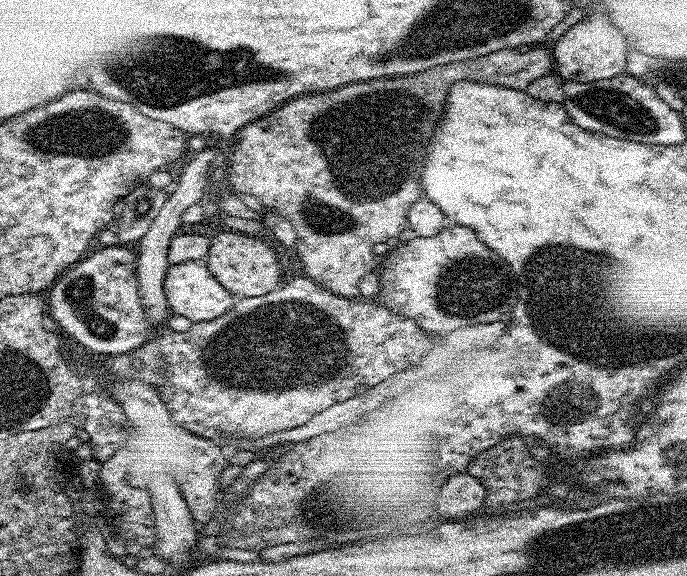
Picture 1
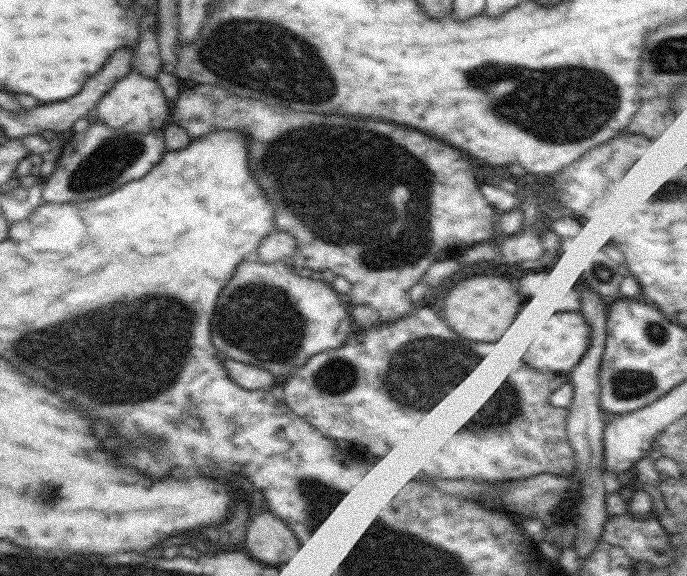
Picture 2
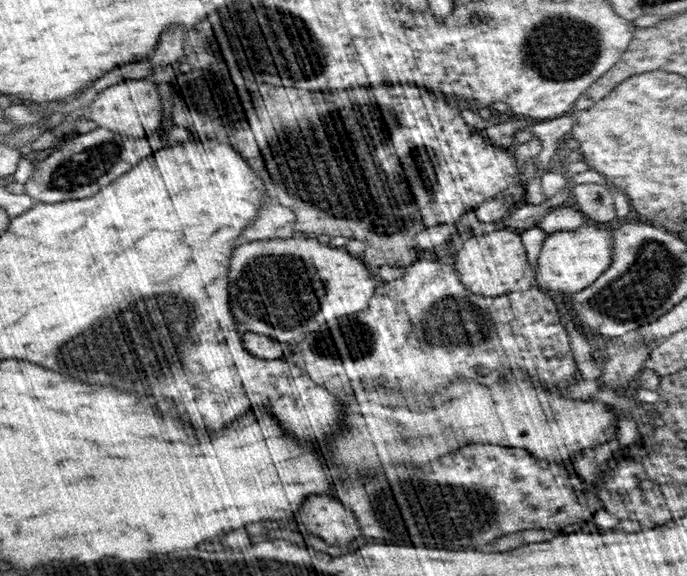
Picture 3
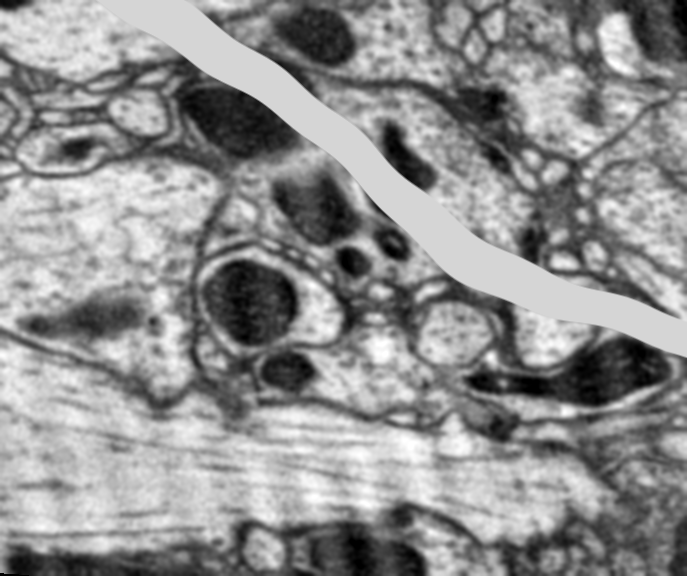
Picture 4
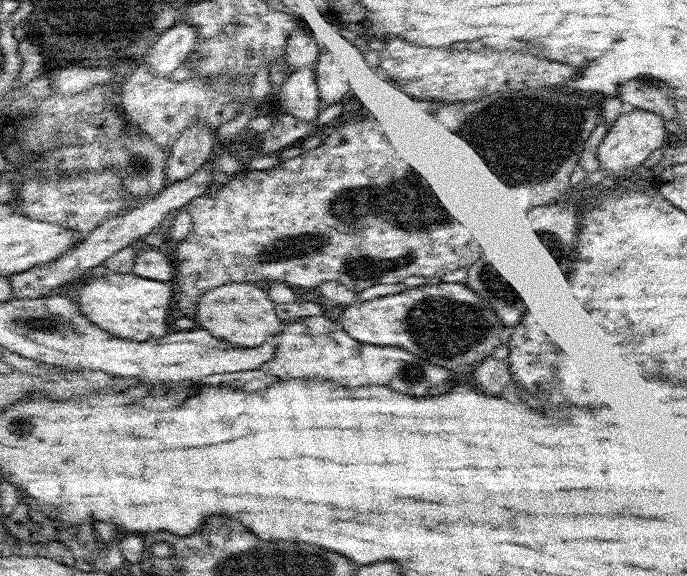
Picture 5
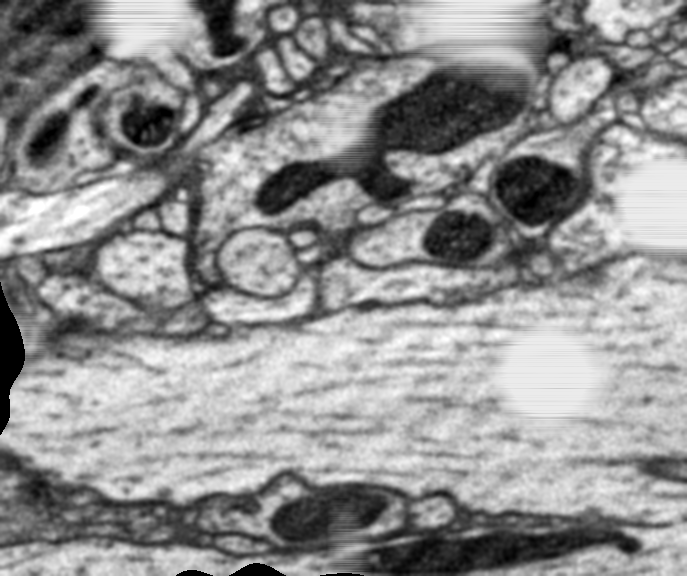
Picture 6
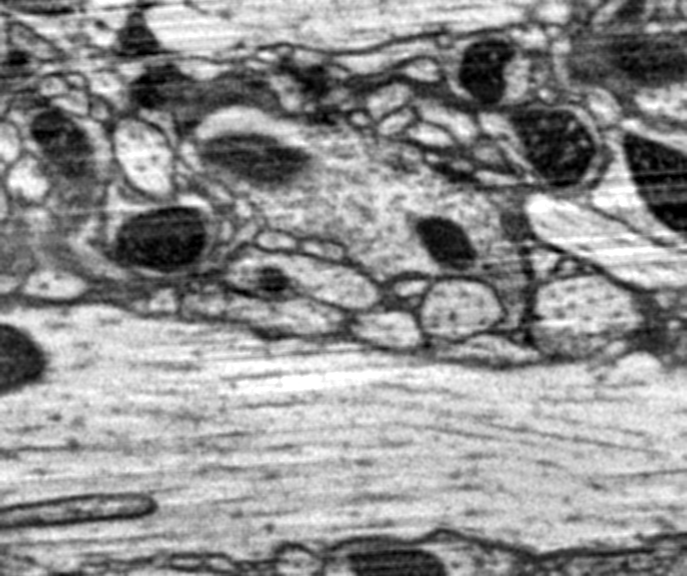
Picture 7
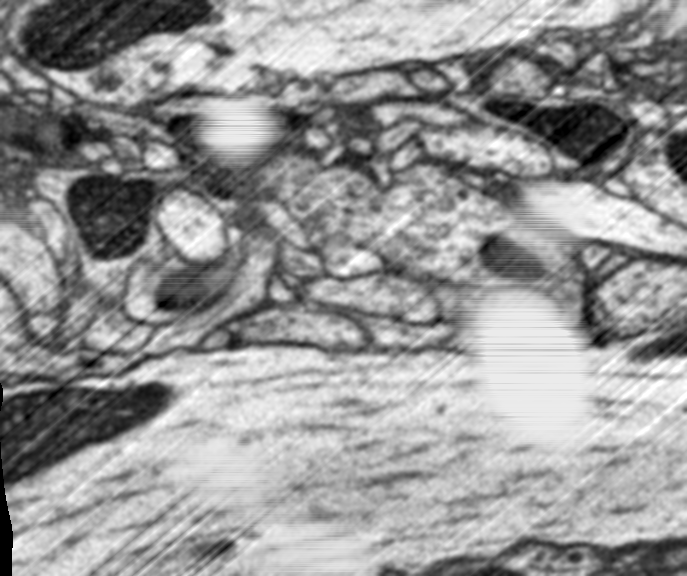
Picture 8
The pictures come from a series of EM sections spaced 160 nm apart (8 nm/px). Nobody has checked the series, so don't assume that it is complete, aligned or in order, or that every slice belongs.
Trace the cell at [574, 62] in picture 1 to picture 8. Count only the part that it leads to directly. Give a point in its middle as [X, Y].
[189, 223]

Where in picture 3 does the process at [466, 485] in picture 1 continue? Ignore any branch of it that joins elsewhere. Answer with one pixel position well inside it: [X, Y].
[330, 519]

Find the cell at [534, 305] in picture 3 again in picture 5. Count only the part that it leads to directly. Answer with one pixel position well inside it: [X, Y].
[316, 348]

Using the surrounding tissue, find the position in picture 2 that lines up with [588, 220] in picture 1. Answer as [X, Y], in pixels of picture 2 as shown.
[140, 266]

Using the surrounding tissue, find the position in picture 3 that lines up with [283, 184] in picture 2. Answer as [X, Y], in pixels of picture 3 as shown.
[291, 164]

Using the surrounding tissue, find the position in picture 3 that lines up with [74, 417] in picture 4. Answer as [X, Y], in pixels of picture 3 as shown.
[133, 431]

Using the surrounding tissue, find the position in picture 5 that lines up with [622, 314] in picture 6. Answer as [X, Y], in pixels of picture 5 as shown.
[588, 420]

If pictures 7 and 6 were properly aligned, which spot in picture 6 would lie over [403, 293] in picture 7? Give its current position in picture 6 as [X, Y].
[313, 246]

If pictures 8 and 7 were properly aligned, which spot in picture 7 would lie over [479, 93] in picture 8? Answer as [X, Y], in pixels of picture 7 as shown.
[452, 83]

